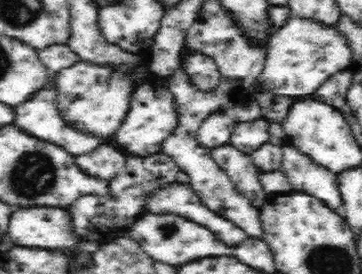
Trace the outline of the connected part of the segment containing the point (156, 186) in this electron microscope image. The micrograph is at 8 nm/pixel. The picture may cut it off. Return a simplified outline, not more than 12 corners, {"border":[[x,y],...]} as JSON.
{"border":[[171,156],[128,158],[108,194],[68,210],[82,240],[120,238],[176,182]]}

